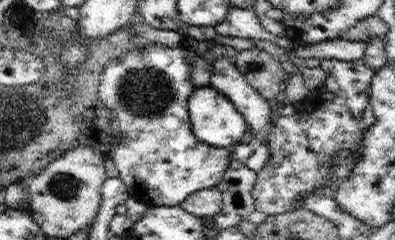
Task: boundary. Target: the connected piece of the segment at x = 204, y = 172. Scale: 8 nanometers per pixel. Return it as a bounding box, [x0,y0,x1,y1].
[99,43,232,207]

